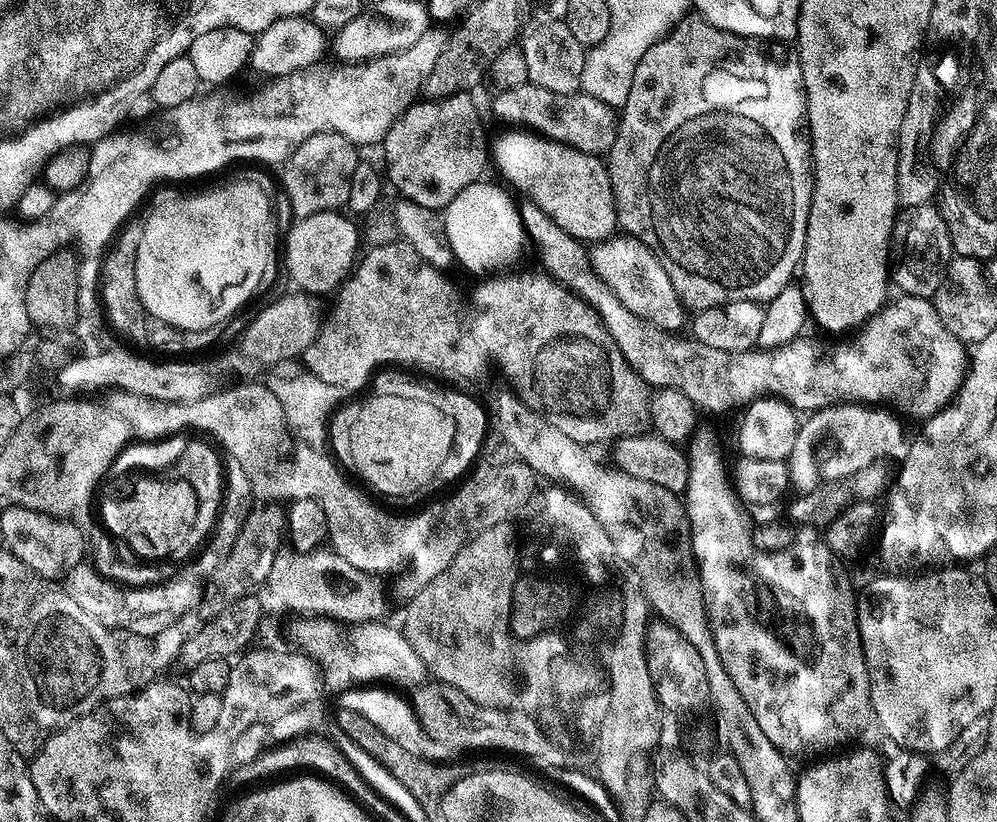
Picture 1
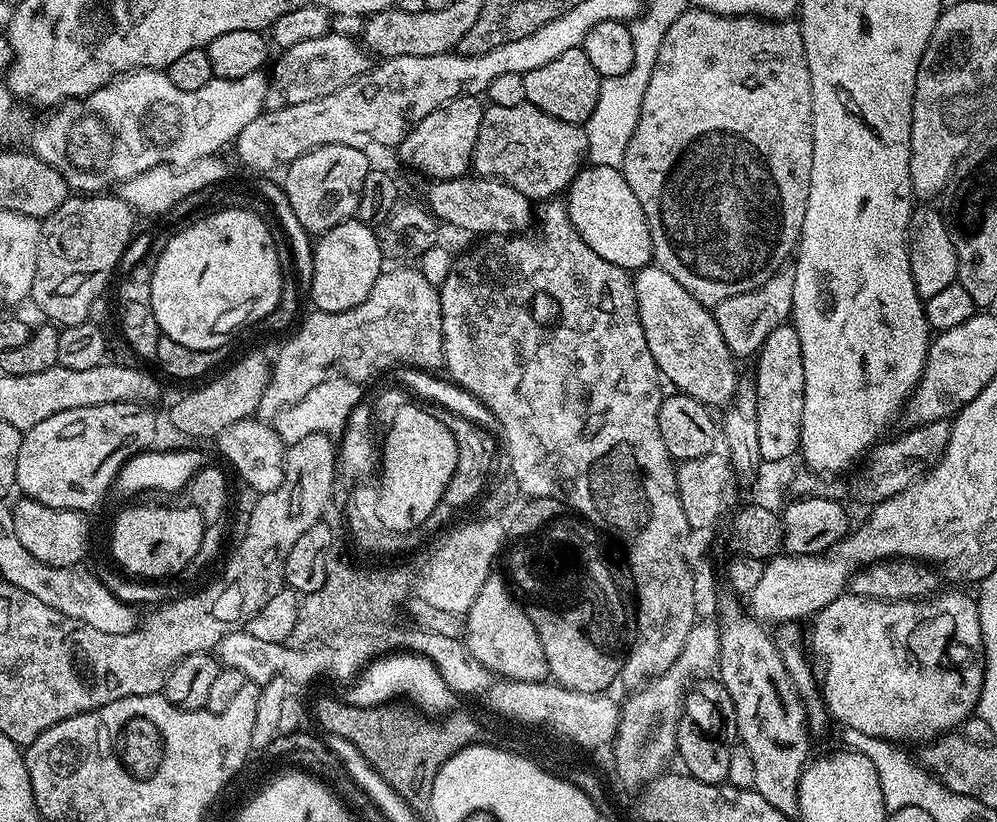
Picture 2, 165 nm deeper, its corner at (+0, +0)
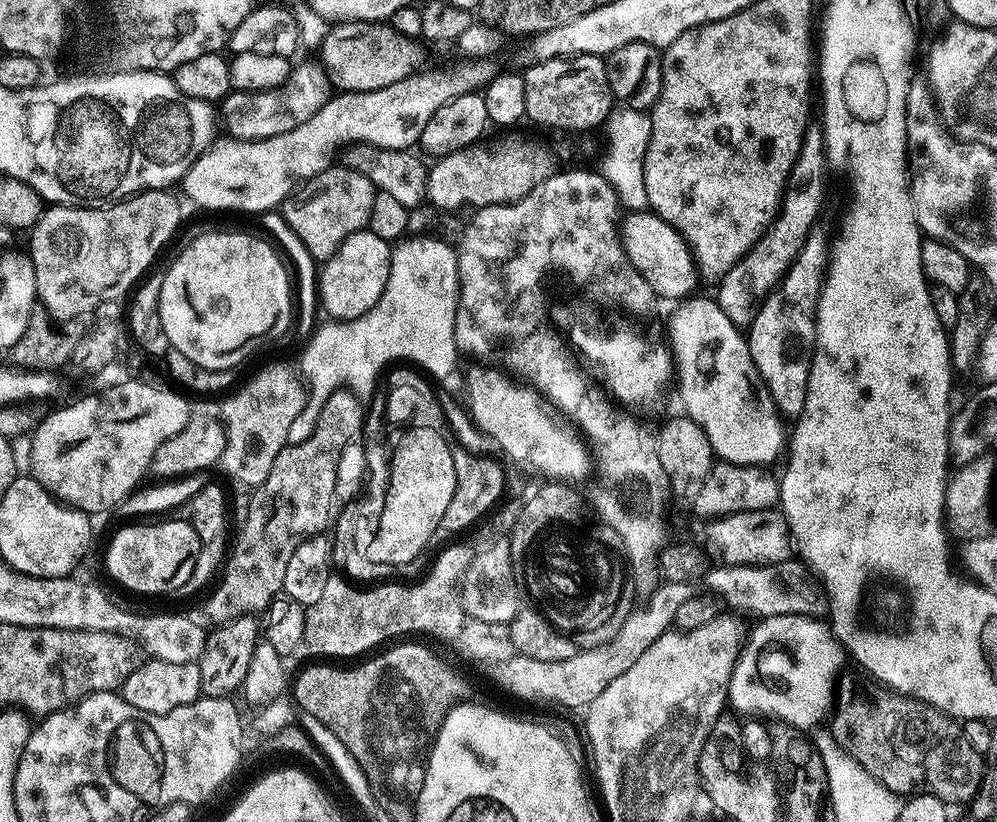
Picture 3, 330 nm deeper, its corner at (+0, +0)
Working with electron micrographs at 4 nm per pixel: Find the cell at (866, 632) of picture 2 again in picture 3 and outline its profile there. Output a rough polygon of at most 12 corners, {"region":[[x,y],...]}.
{"region":[[765,616],[731,707],[819,729],[841,641],[816,616]]}

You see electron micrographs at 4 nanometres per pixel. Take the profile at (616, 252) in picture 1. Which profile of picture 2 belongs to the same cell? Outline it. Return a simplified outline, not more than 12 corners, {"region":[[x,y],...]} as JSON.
{"region":[[661,268],[634,283],[661,377],[709,406],[736,393],[715,315]]}

